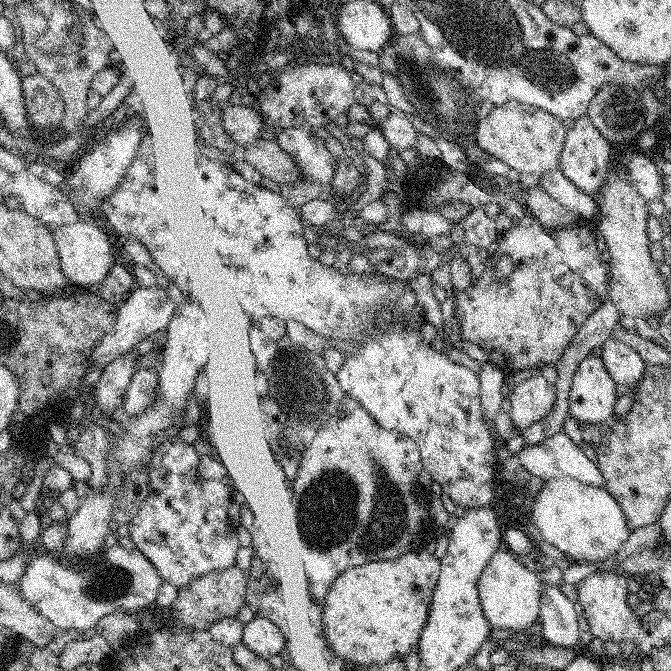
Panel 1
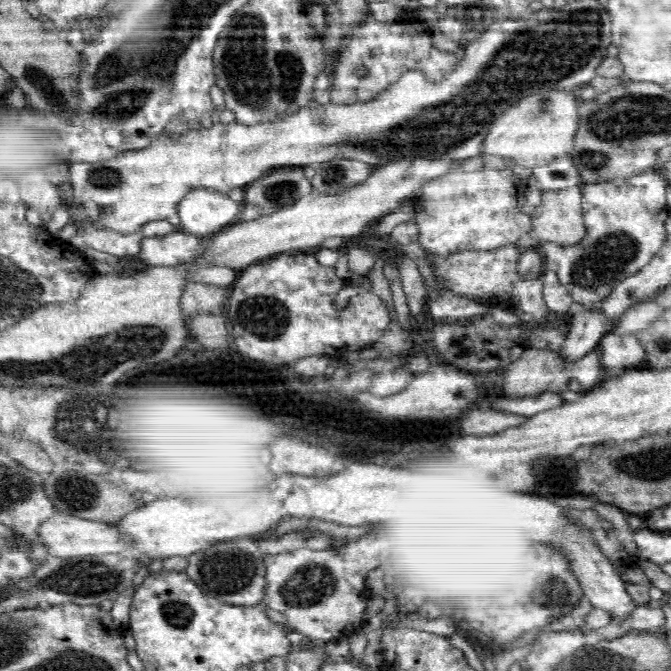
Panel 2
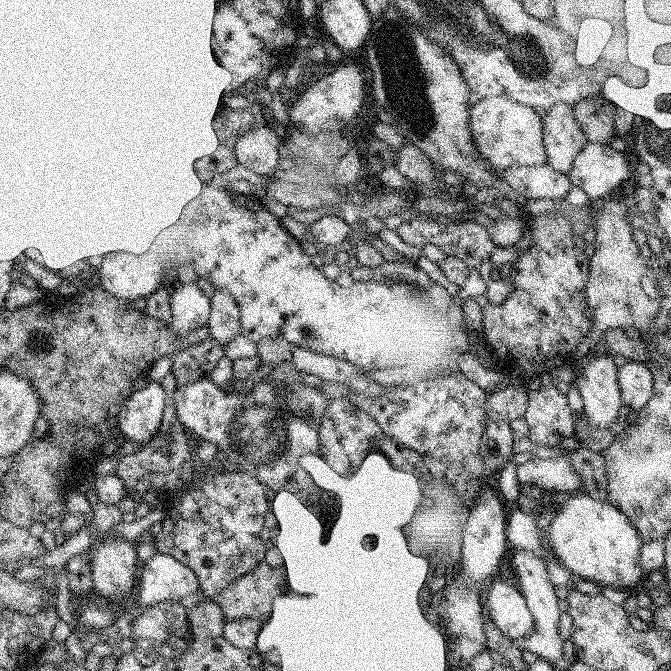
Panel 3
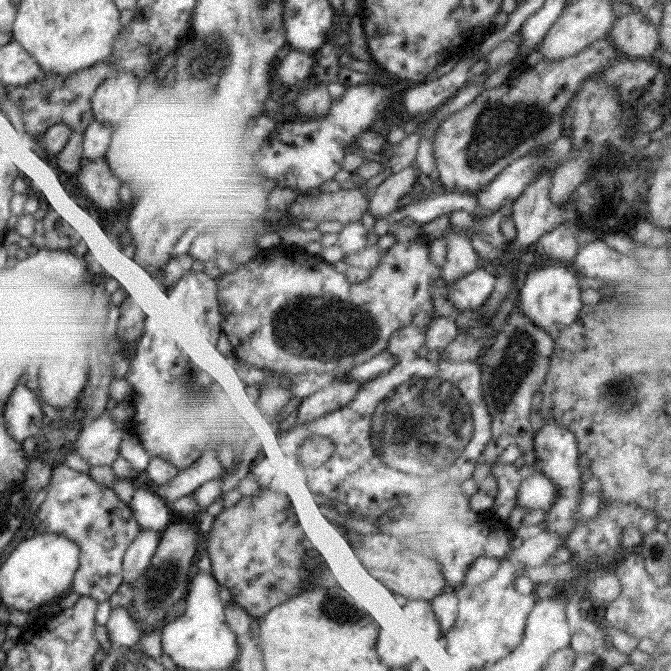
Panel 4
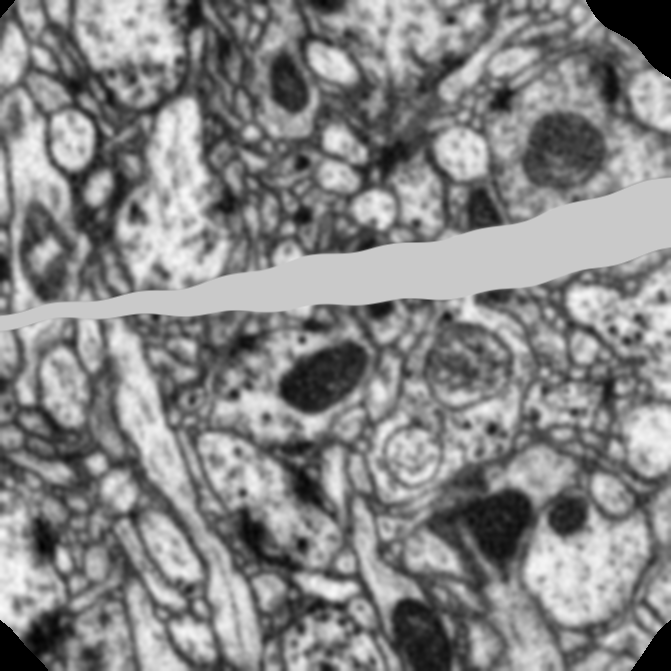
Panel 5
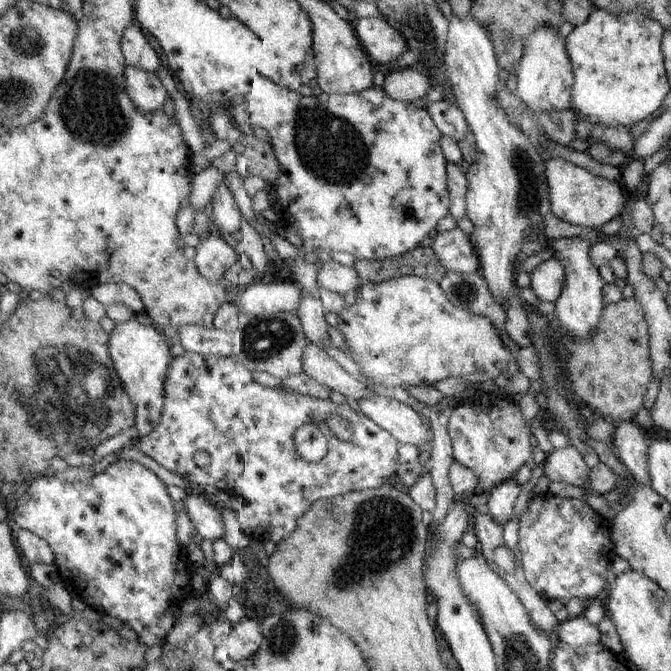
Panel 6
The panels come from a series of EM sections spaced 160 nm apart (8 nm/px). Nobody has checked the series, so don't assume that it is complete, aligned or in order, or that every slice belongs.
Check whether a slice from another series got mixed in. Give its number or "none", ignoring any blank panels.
2

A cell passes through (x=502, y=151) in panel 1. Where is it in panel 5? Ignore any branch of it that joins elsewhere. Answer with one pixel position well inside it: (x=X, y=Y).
(x=66, y=394)

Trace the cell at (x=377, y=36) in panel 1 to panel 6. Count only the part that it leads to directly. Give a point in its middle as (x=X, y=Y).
(x=383, y=43)

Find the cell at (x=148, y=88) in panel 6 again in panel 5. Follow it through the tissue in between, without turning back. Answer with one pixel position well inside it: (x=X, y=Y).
(x=327, y=61)

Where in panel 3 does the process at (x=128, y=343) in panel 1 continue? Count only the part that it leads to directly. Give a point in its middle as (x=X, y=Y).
(x=189, y=307)

